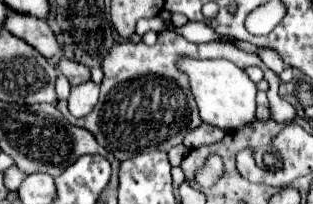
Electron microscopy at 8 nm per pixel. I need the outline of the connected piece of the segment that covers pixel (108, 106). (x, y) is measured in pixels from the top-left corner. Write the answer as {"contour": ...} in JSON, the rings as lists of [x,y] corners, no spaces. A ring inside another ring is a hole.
{"contour":[[[161,32],[155,46],[147,46],[143,42],[133,44],[115,44],[111,52],[103,60],[105,78],[101,82],[101,98],[95,110],[87,118],[73,118],[65,106],[65,100],[57,102],[57,110],[75,126],[89,128],[89,132],[97,138],[101,146],[115,154],[119,160],[133,158],[143,150],[161,150],[169,152],[173,146],[181,144],[183,138],[201,124],[199,110],[195,100],[191,98],[189,78],[177,68],[179,58],[225,58],[239,68],[259,66],[265,72],[265,80],[269,82],[269,104],[271,118],[284,123],[292,121],[297,116],[297,110],[289,102],[279,96],[279,76],[275,76],[257,54],[247,54],[233,44],[207,42],[193,44],[187,42],[177,32]]]}

